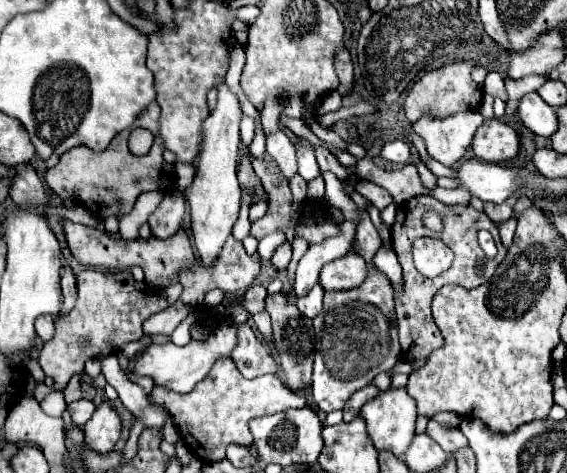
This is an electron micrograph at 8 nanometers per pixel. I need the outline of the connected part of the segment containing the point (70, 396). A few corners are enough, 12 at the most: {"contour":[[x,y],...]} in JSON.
{"contour":[[81,374],[69,381],[64,394],[68,404],[82,398]]}

